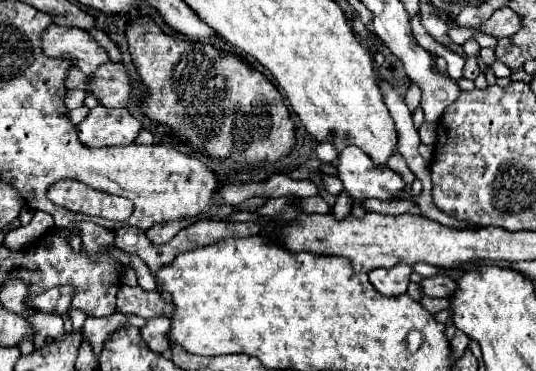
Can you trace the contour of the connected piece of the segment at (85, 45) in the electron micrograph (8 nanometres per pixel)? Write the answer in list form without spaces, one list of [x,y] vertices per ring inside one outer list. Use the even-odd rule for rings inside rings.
[[[48,27],[48,33],[44,33],[42,39],[42,47],[48,57],[64,55],[72,59],[76,67],[88,77],[92,77],[100,65],[110,61],[106,49],[88,31],[78,27]]]

